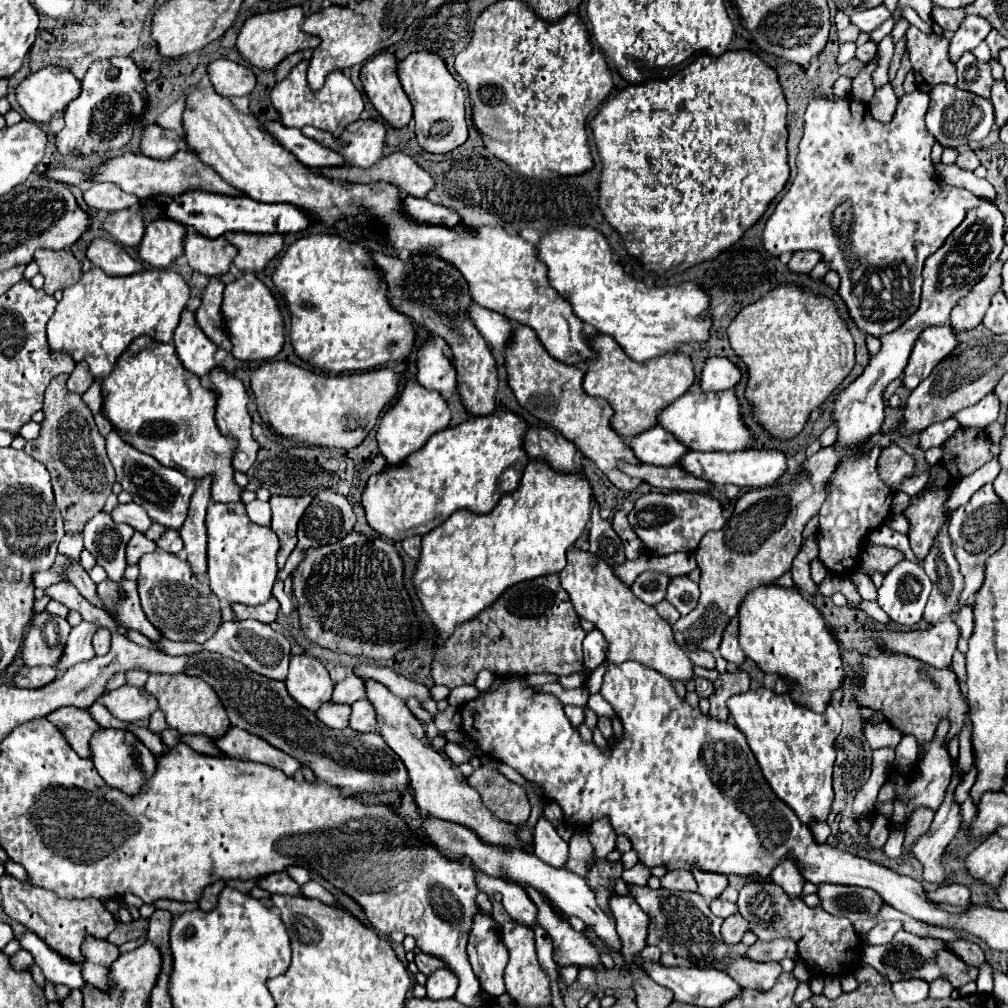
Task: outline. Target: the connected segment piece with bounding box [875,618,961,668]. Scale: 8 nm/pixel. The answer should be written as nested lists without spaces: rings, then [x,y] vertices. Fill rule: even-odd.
[[[945,618],[927,630],[913,632],[875,632],[877,640],[887,646],[889,652],[907,654],[923,660],[935,668],[951,664],[951,656],[957,650],[959,626],[953,618]]]

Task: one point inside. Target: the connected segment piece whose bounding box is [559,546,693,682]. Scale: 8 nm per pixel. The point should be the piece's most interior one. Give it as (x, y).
(634, 631)

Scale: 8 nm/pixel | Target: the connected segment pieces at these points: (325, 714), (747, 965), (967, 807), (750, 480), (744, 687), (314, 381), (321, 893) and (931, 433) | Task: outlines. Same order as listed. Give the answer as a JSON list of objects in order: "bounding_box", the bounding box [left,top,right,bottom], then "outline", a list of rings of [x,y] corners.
[{"bounding_box":[315,702,351,728],"outline":[[[327,702],[327,704],[323,704],[323,708],[319,708],[315,714],[319,716],[319,720],[321,720],[325,726],[331,726],[331,728],[345,728],[345,726],[349,726],[351,706]]]},{"bounding_box":[725,956,781,990],"outline":[[[745,956],[733,960],[725,972],[741,986],[741,988],[755,988],[755,990],[771,990],[781,974],[779,962],[755,962],[747,960]]]},{"bounding_box":[961,794,976,827],"outline":[[[968,794],[968,797],[965,800],[965,802],[963,802],[963,804],[961,804],[961,816],[962,816],[961,826],[967,827],[971,823],[975,814],[976,814],[975,806],[972,802],[971,796],[969,796],[969,794]]]},{"bounding_box":[681,450,787,488],"outline":[[[689,450],[681,464],[685,472],[703,478],[715,486],[735,484],[739,488],[765,488],[777,482],[777,478],[787,470],[787,460],[779,450],[741,450],[741,452],[693,452]]]},{"bounding_box":[709,670,751,720],"outline":[[[733,670],[733,672],[719,674],[719,678],[713,684],[715,684],[715,692],[709,696],[709,702],[711,702],[709,714],[717,720],[727,720],[729,718],[729,710],[725,706],[727,698],[731,698],[733,694],[747,692],[751,678],[745,670]]]},{"bounding_box":[251,360,399,450],"outline":[[[277,360],[263,362],[257,370],[253,370],[251,380],[259,416],[277,434],[309,446],[345,450],[351,450],[365,440],[365,436],[373,430],[379,412],[395,398],[399,388],[399,376],[391,368],[363,374],[321,376],[313,370]]]},{"bounding_box":[301,882,335,904],"outline":[[[307,882],[301,886],[301,894],[307,896],[307,898],[315,898],[315,900],[321,900],[325,904],[335,904],[335,898],[317,882]]]},{"bounding_box":[919,418,959,450],"outline":[[[951,418],[951,420],[945,420],[945,422],[939,422],[939,424],[931,424],[925,432],[921,432],[921,438],[919,438],[919,448],[921,450],[929,450],[933,446],[941,446],[947,438],[953,436],[953,432],[959,428],[957,420]]]}]

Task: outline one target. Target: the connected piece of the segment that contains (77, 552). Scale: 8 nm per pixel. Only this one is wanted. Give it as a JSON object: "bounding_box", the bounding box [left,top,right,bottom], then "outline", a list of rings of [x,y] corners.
{"bounding_box":[59,536,83,562],"outline":[[[63,536],[61,544],[59,544],[59,554],[63,556],[71,556],[75,558],[77,562],[81,560],[81,552],[83,552],[83,540],[81,536]]]}

